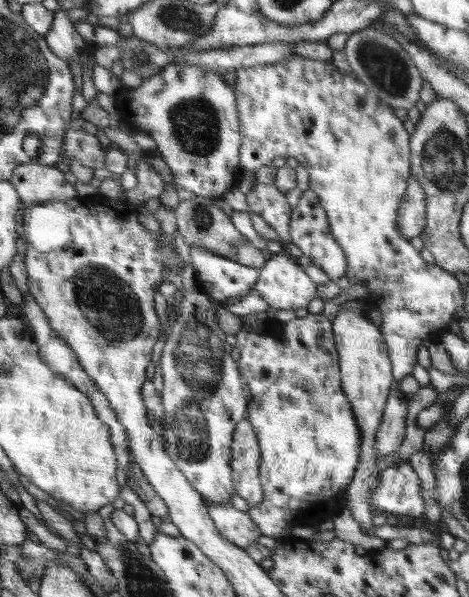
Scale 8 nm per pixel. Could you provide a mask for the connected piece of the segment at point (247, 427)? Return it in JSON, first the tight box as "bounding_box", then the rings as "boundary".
{"bounding_box":[231,418,263,507],"boundary":[[[244,418],[236,423],[236,428],[233,434],[231,446],[231,472],[235,494],[244,498],[250,507],[260,504],[260,500],[262,500],[263,496],[262,485],[259,477],[260,464],[260,447],[258,446],[256,431],[254,431],[254,427],[252,427],[250,421]]]}

